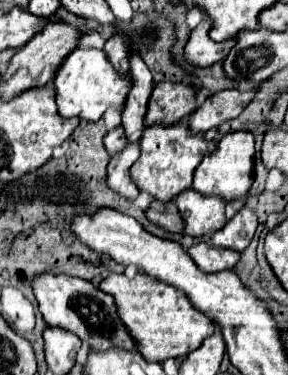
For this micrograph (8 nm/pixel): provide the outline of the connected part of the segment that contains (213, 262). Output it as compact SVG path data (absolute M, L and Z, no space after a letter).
M197 242L187 252L193 258L193 262L205 272L231 270L239 262L239 252L227 248L213 248L207 242Z

